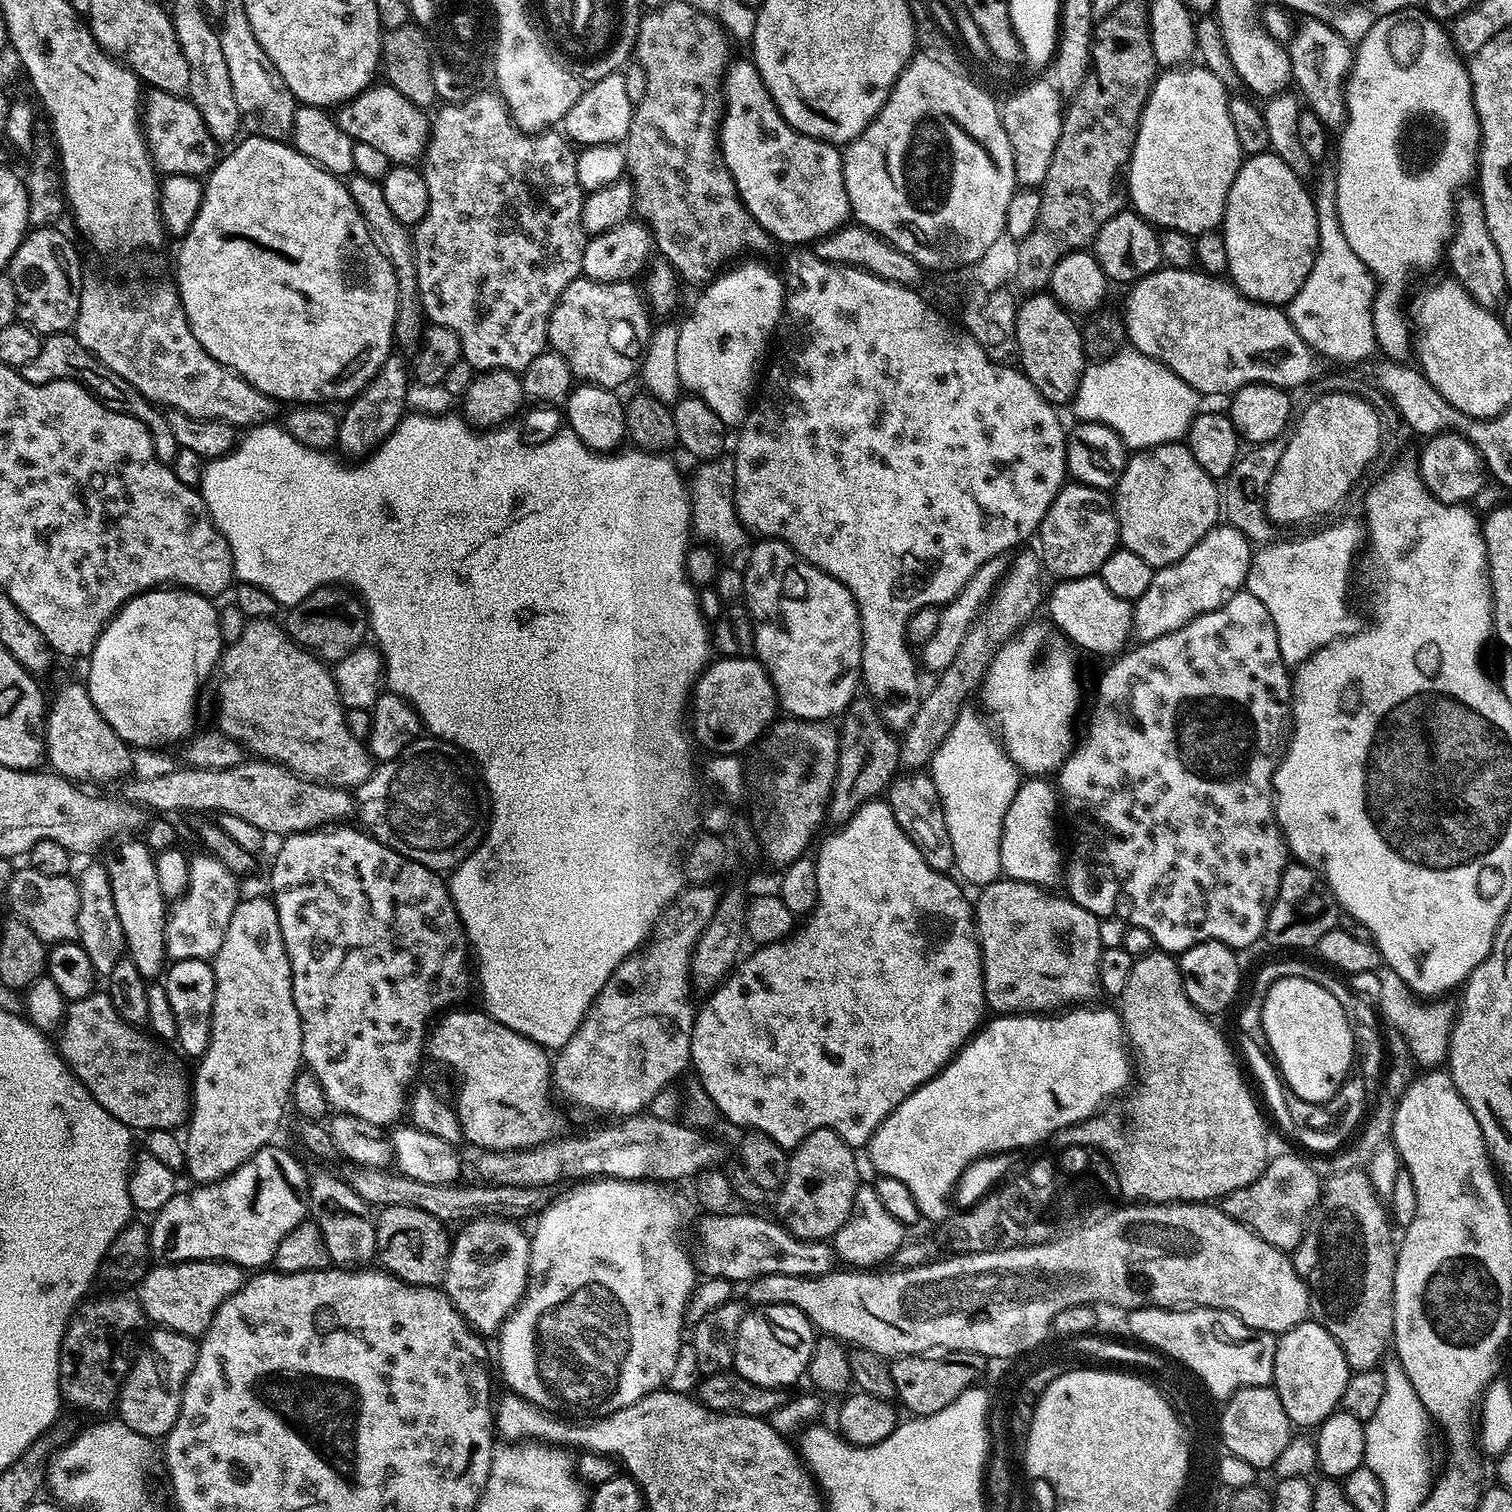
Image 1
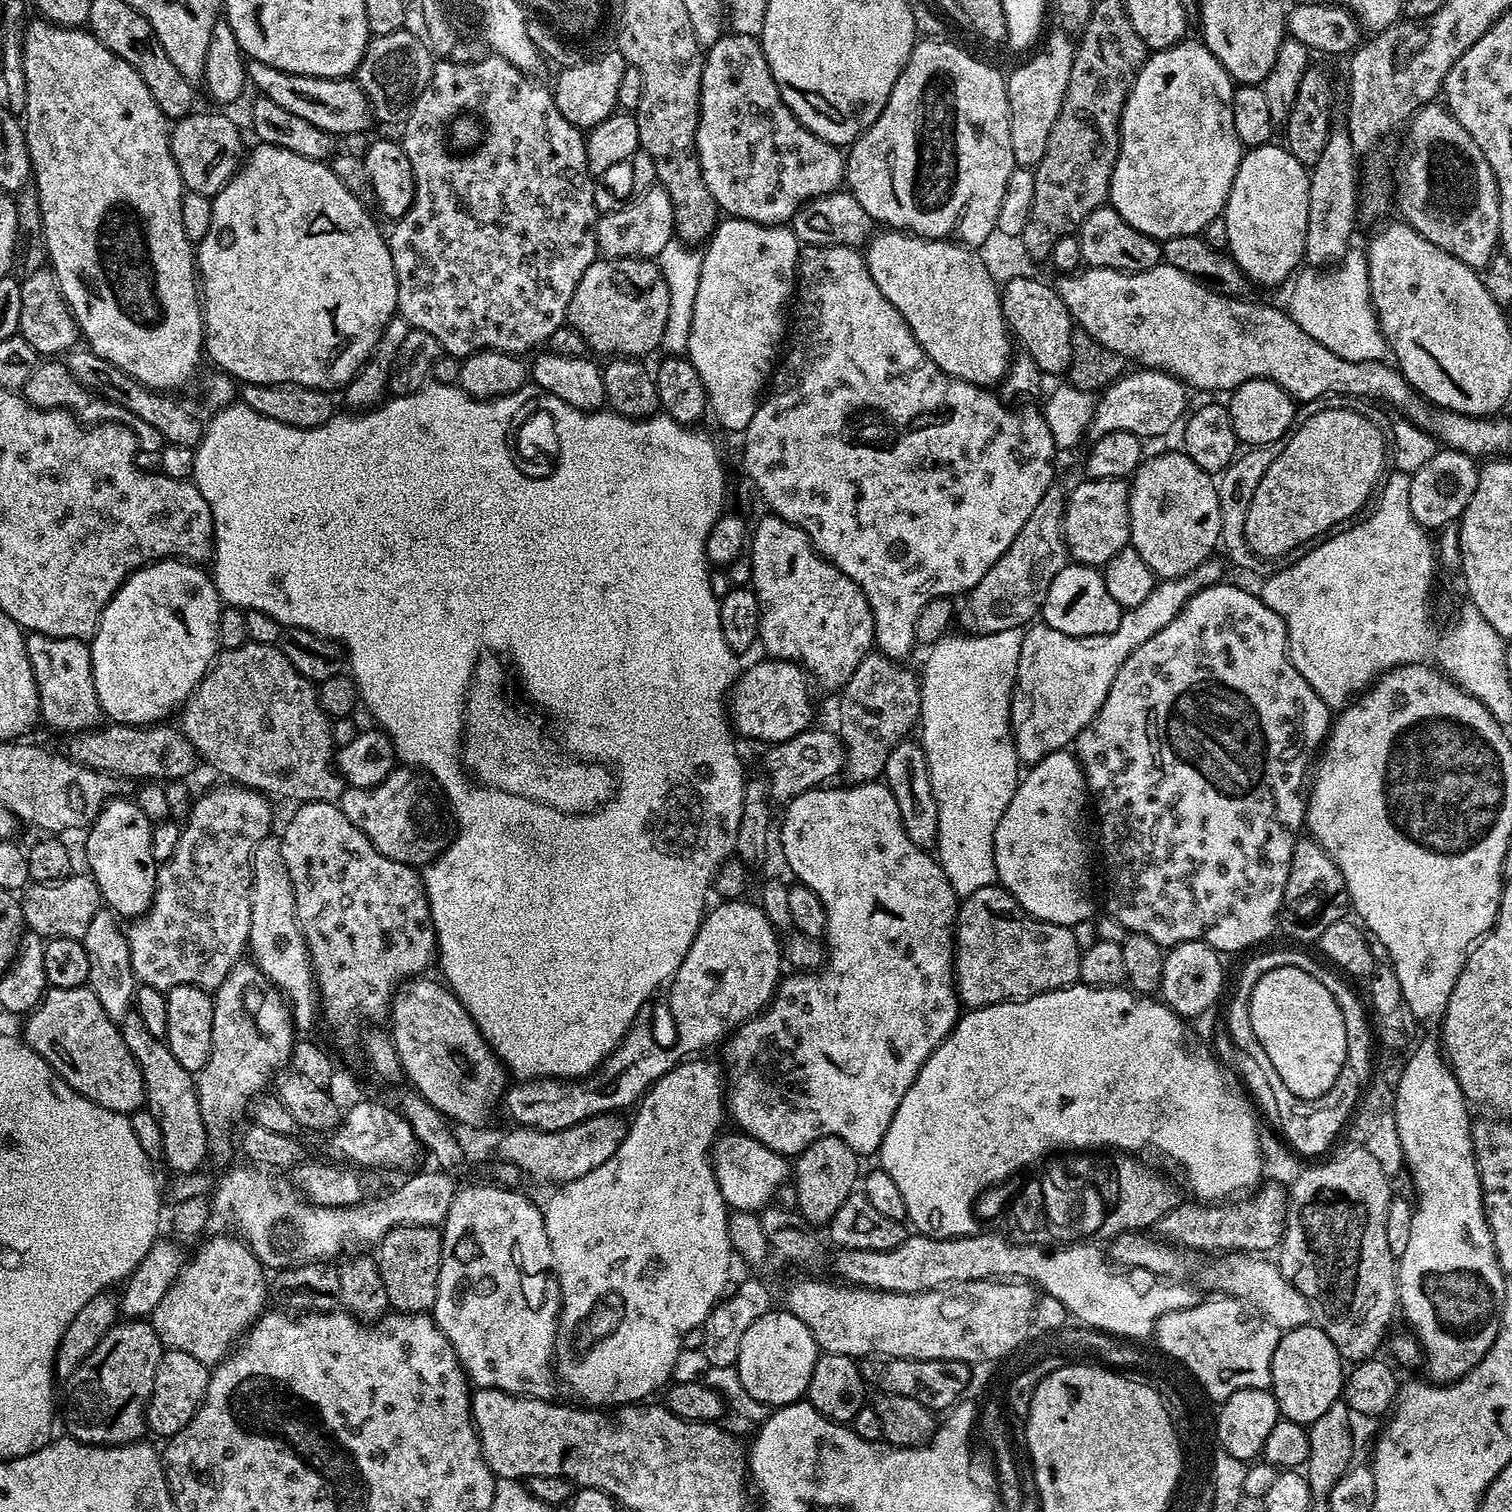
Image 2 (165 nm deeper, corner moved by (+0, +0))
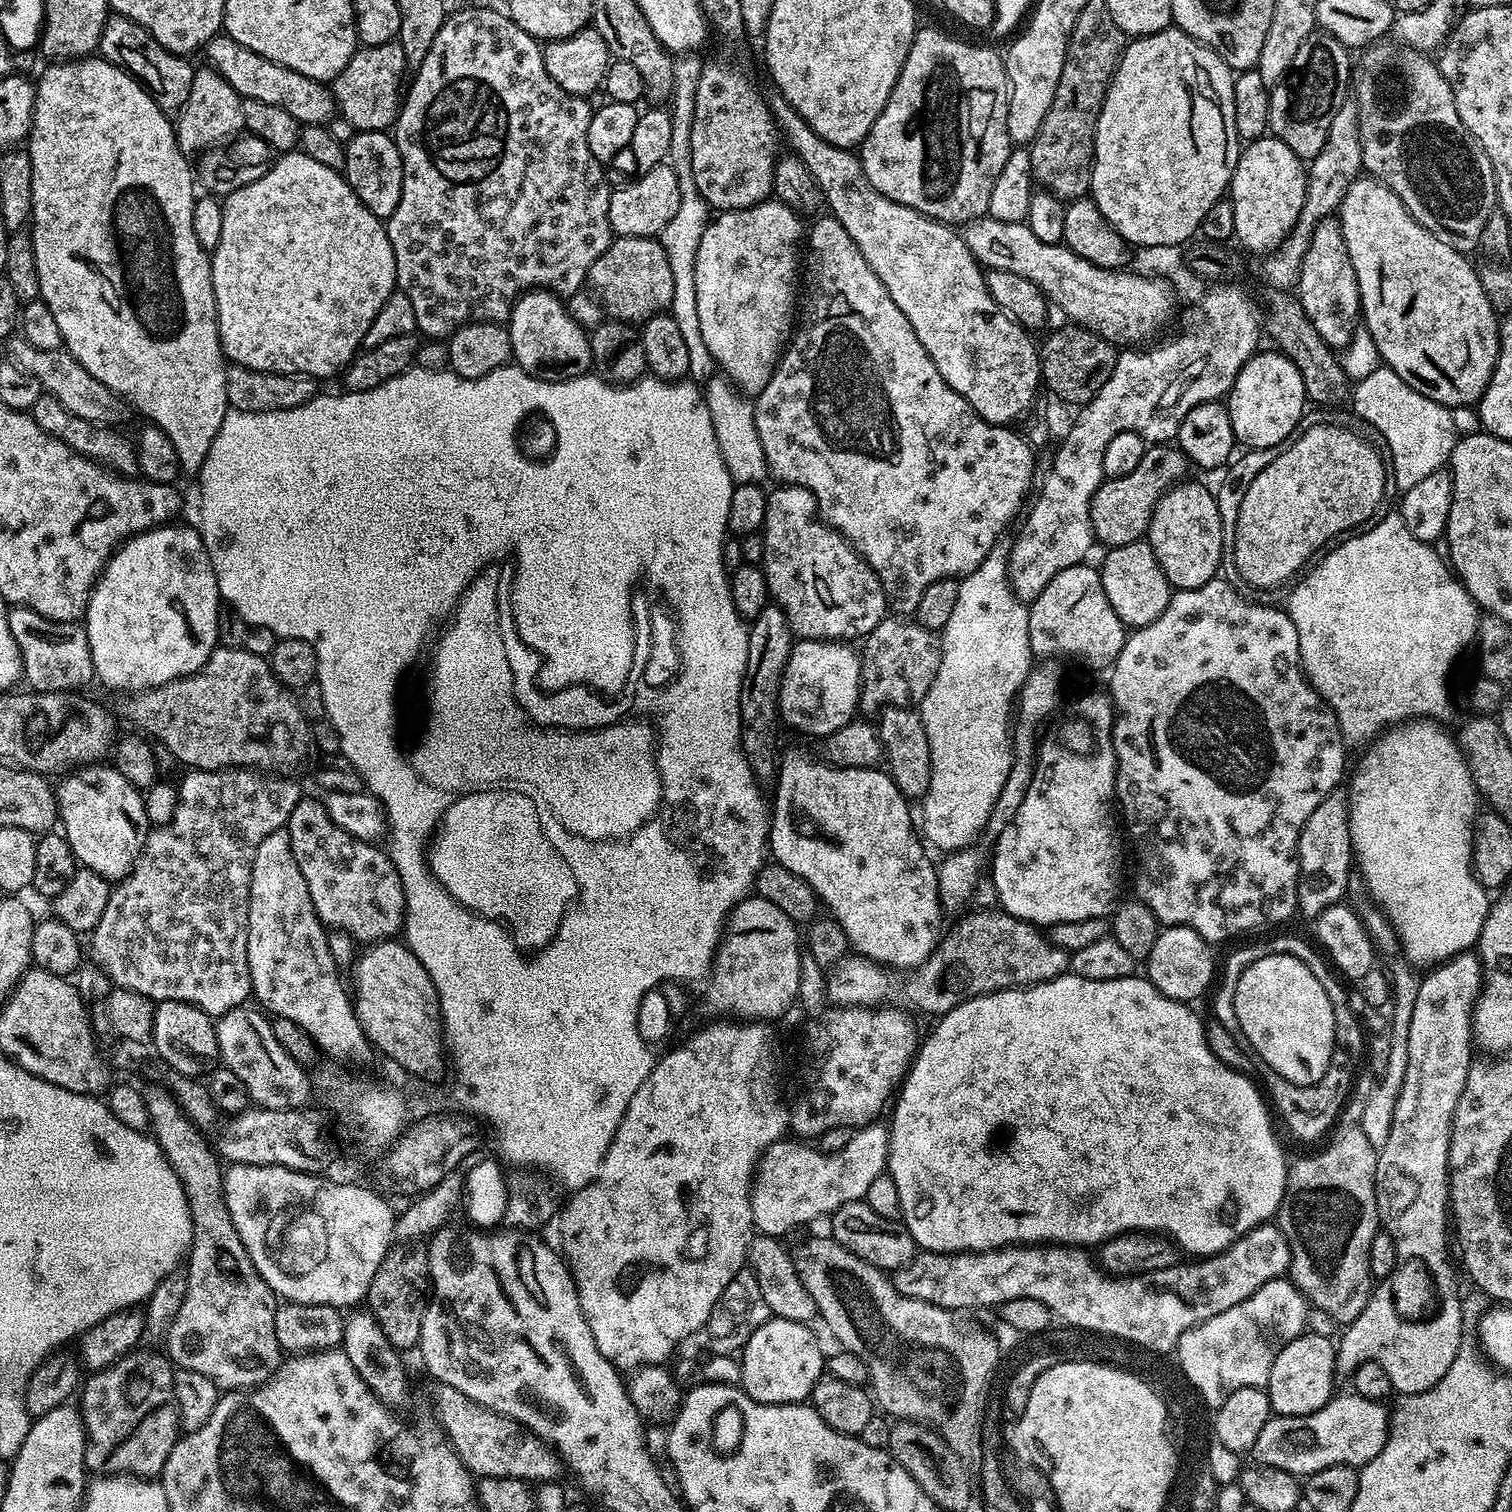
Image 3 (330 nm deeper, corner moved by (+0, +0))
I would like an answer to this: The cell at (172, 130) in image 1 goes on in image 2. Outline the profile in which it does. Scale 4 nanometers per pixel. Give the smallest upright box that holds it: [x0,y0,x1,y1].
[168,112,246,198]

